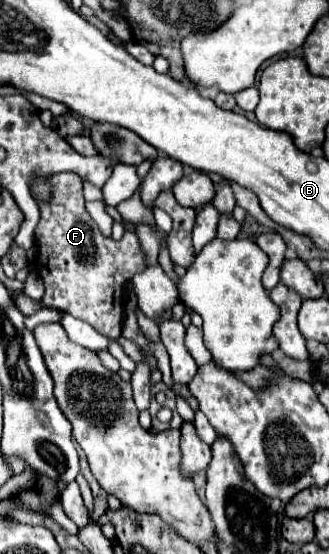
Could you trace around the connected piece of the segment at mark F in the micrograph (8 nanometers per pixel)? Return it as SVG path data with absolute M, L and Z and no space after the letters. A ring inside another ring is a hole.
M74 172L54 174L52 178L48 178L48 184L50 184L52 194L46 204L38 204L40 222L34 232L36 260L40 264L40 266L36 266L36 272L46 286L46 294L42 298L42 302L50 308L58 308L62 312L68 312L68 314L88 322L90 326L94 326L100 334L104 334L108 338L118 338L122 334L122 316L124 316L124 306L126 306L124 286L134 274L138 274L146 268L146 258L140 250L138 236L132 228L128 228L128 226L132 226L132 222L124 222L122 240L116 242L112 238L106 238L106 236L102 236L102 232L98 232L98 226L94 224L94 220L90 220L90 214L84 208L82 178L78 174L74 174Z

